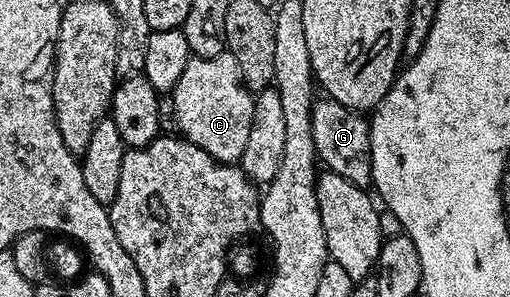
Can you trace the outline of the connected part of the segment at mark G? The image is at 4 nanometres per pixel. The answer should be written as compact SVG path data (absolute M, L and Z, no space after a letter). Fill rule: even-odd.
M325 96L315 97L310 115L312 116L314 151L318 154L319 163L331 174L344 176L344 180L352 180L352 184L357 186L369 187L372 183L372 136L369 121L359 111L350 110L344 104Z

